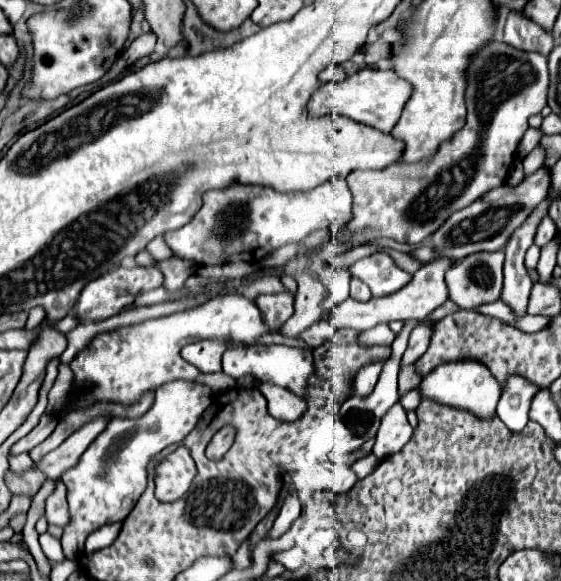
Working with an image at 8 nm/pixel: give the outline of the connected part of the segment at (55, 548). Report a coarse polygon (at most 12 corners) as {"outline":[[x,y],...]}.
{"outline":[[49,532],[39,536],[41,548],[51,562],[63,562],[61,542]]}

